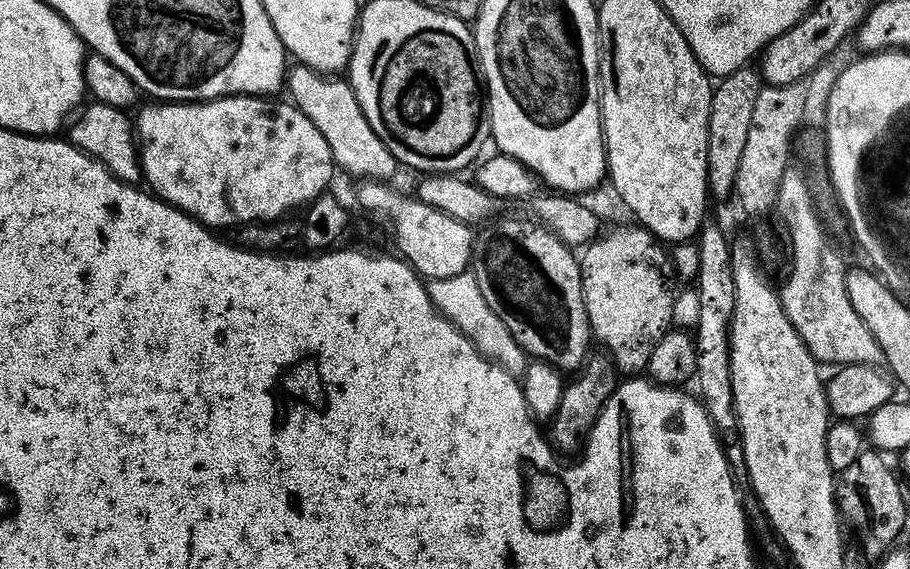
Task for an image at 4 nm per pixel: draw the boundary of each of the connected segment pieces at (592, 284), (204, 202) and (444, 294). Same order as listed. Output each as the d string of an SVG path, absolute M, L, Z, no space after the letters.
M612 226L608 228L609 232L601 231L583 245L578 259L582 265L584 301L593 337L604 343L603 351L621 373L640 374L647 369L650 354L654 354L654 346L658 346L658 338L662 338L662 334L673 327L672 307L675 306L676 300L672 297L674 271L669 249L647 228L630 227Z
M233 94L230 96L219 96L216 100L193 100L191 102L148 102L152 104L148 104L144 109L141 110L137 116L134 116L134 136L138 141L138 155L140 157L140 171L142 173L143 179L146 181L148 179L147 187L151 189L155 195L159 196L160 199L167 202L167 204L173 204L178 210L182 210L187 216L195 216L197 220L200 221L201 224L207 226L212 230L221 230L220 228L228 228L231 229L233 227L232 224L232 216L236 219L235 223L237 225L242 224L254 224L257 222L275 222L281 218L287 217L288 212L292 212L295 208L303 209L305 206L312 203L313 200L317 200L320 196L325 195L328 183L332 180L332 172L334 173L334 161L332 159L332 151L330 150L330 146L326 142L326 138L322 138L322 134L318 130L318 126L314 126L314 122L310 122L310 118L306 118L306 114L302 114L302 110L298 110L295 104L289 102L287 99L284 100L276 100L280 98L273 98L271 95L266 96L245 96L243 94Z
M462 271L454 278L438 278L427 281L426 287L433 304L447 316L451 324L456 325L472 341L473 346L482 356L499 362L509 370L516 370L516 367L519 369L525 363L526 354L518 346L518 342L514 342L514 338L502 322L502 318L498 318L498 314L494 314L494 310L490 310L490 302L486 302L486 298L482 296L482 290L471 271Z

